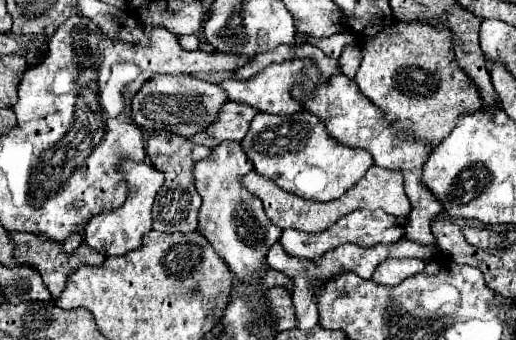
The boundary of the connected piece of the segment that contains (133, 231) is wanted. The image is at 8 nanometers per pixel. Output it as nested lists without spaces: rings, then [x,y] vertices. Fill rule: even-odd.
[[[122,161],[122,173],[128,181],[128,197],[126,203],[110,213],[102,213],[94,217],[86,225],[86,235],[84,243],[90,245],[94,251],[104,253],[106,257],[110,255],[126,255],[132,249],[138,249],[142,245],[144,233],[152,229],[152,203],[158,193],[158,189],[164,185],[164,173],[154,169],[148,163],[136,163],[136,161]]]

